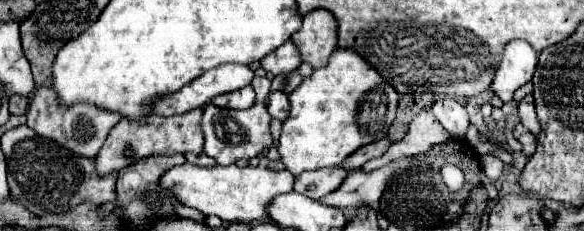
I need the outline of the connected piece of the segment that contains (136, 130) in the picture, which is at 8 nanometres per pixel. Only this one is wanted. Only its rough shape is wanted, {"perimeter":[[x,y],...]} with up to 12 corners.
{"perimeter":[[202,108],[122,118],[96,154],[118,172],[150,154],[200,154]]}

